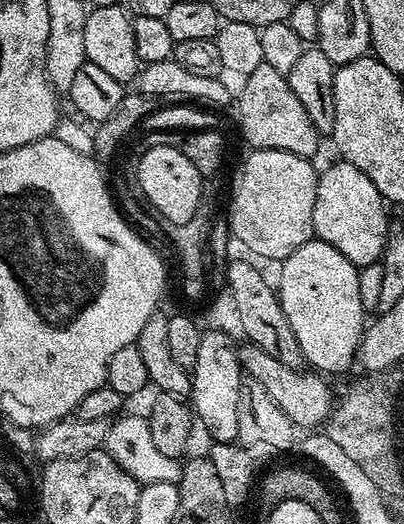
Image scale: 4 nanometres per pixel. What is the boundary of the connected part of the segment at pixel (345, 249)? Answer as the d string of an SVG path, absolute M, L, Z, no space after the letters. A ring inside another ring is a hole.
M341 160L335 163L326 171L323 169L318 176L316 204L312 212L314 238L332 244L340 256L361 268L381 259L386 243L388 206L376 184L372 184L372 180L368 180L360 168Z

